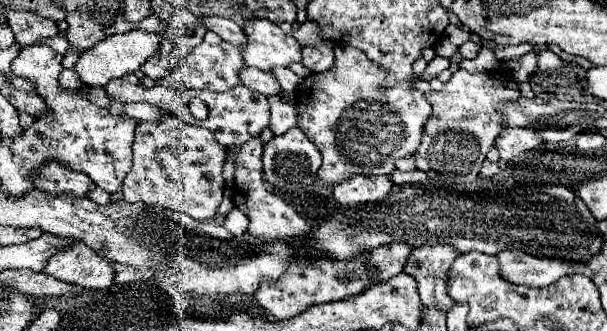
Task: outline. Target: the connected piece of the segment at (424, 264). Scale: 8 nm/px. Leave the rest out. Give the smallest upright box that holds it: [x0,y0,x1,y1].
[403,245,457,313]

